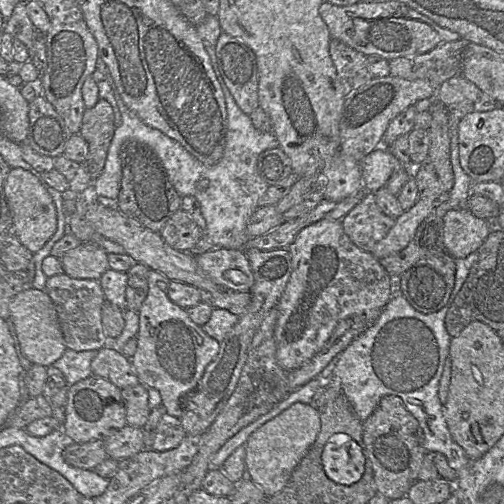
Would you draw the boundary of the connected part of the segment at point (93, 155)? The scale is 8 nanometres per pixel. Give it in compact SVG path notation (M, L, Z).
M100 98L93 107L85 109L79 134L88 144L88 155L86 160L82 163L82 166L92 181L95 181L103 171L115 128L114 112L106 100Z

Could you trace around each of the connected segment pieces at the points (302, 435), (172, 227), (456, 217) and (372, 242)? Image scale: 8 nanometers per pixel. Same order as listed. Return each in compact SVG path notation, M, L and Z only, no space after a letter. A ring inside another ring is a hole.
M295 402L255 430L245 443L245 464L249 478L261 488L266 497L280 492L287 484L320 430L318 409L310 403Z
M182 209L172 214L159 233L172 248L183 252L190 252L203 235L201 228Z
M466 207L449 210L443 221L445 251L455 260L477 251L495 228L492 220L478 218Z
M364 192L361 201L340 223L345 234L359 249L373 253L376 245L395 224L395 219L380 210L373 192Z

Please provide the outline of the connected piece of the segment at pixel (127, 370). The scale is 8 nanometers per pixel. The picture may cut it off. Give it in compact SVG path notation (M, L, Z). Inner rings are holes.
M108 346L98 350L91 371L91 375L103 377L120 389L140 383L130 359Z

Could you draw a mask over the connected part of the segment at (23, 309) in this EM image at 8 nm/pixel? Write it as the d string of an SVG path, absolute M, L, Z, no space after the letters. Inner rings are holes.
M31 287L17 293L9 303L22 353L32 362L45 367L52 365L67 348L54 304L46 291Z

